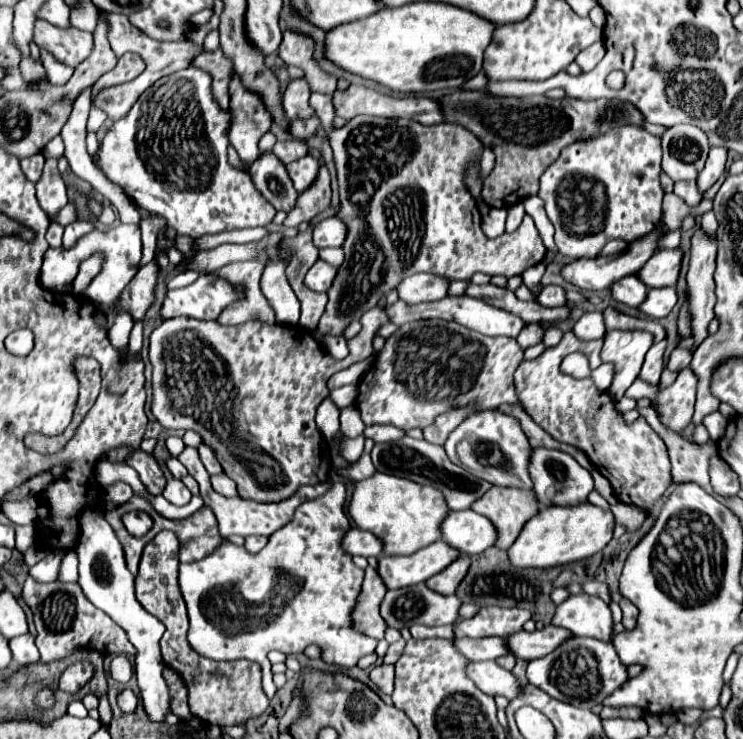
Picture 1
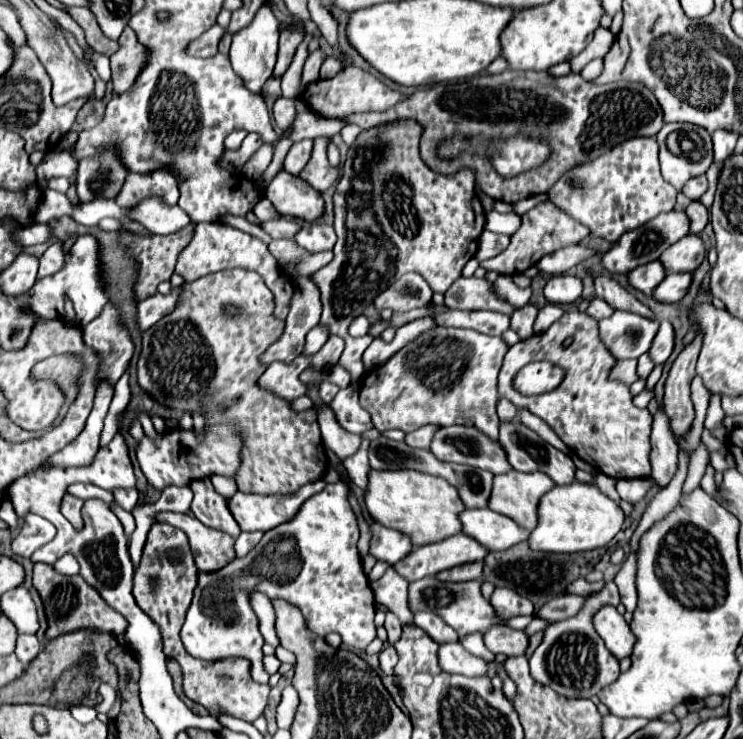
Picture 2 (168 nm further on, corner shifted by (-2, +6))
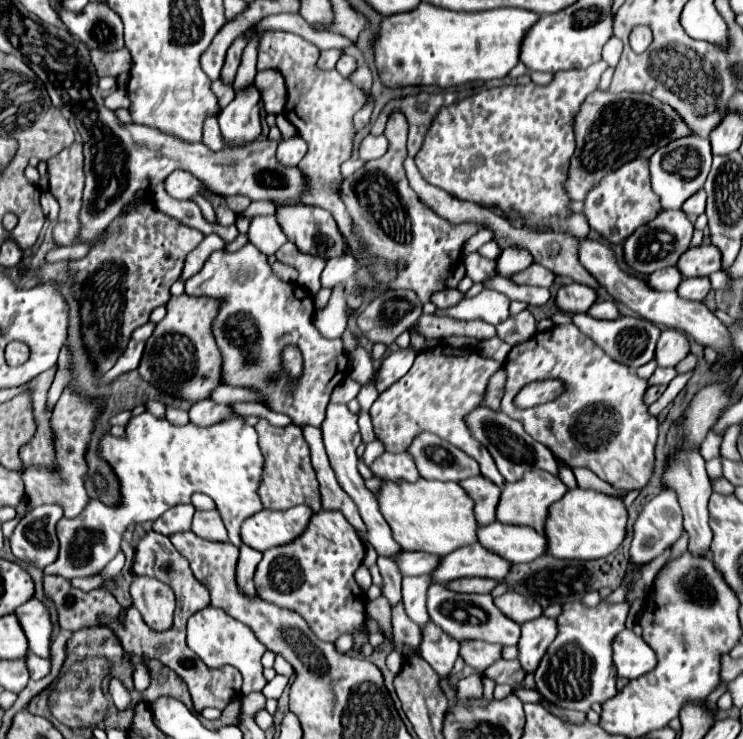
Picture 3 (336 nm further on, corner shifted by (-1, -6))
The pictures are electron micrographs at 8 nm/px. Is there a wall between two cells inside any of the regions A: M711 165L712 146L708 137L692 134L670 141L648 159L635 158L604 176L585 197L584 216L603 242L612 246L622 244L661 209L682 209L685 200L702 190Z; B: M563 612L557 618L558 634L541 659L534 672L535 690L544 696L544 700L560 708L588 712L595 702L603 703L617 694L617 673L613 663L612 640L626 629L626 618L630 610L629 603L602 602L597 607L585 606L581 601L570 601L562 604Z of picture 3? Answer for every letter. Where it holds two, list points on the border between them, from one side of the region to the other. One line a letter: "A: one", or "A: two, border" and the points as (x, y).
A: two, border (648, 158), (650, 188), (658, 197), (662, 208)
B: one

